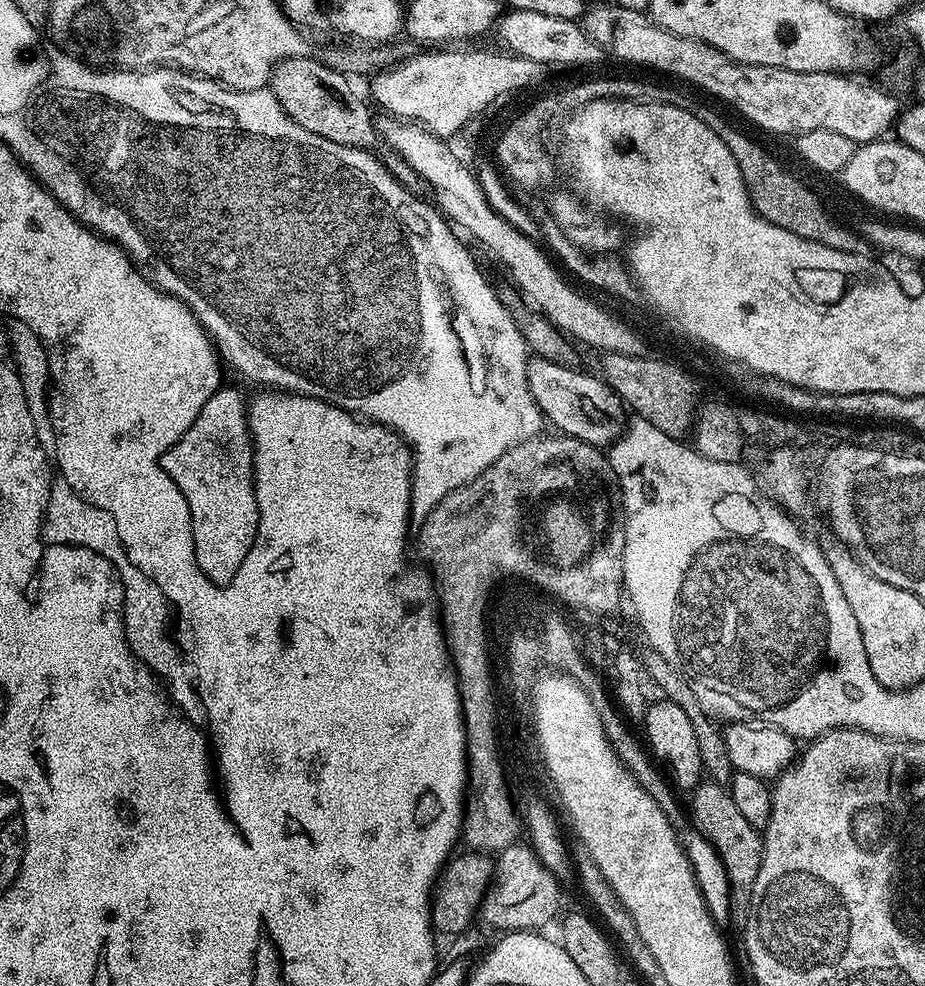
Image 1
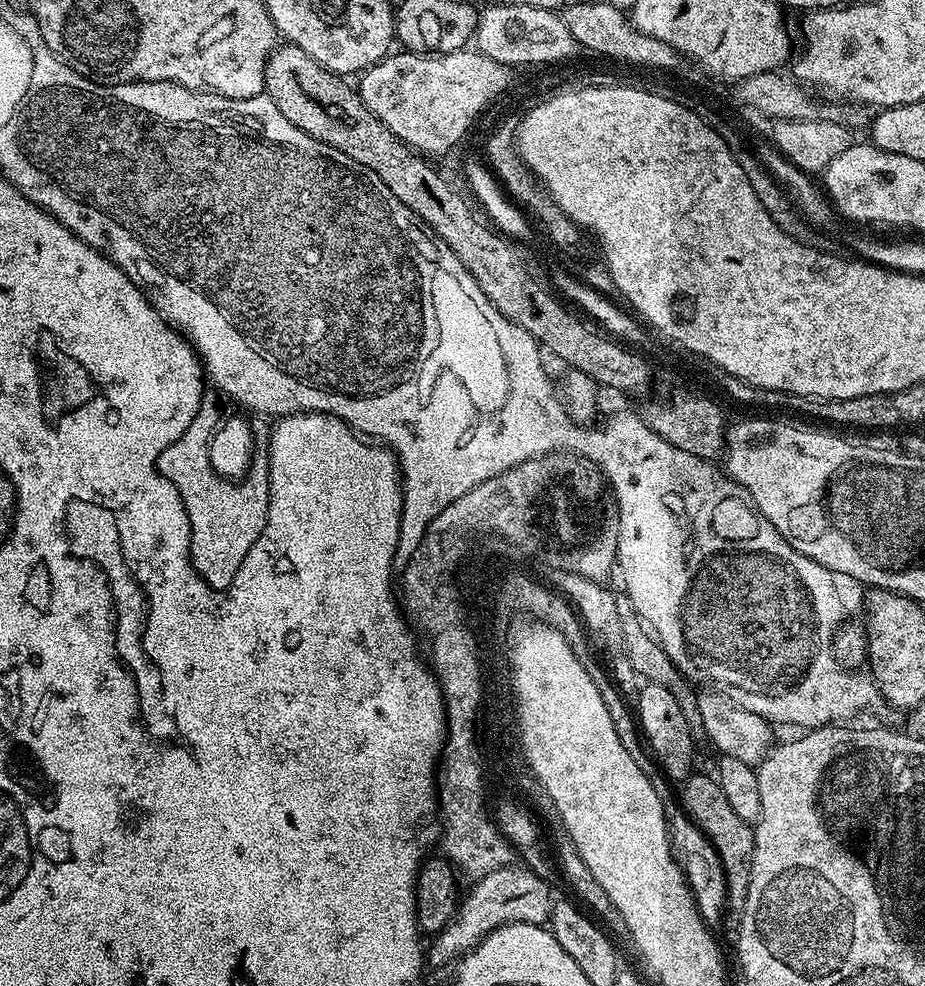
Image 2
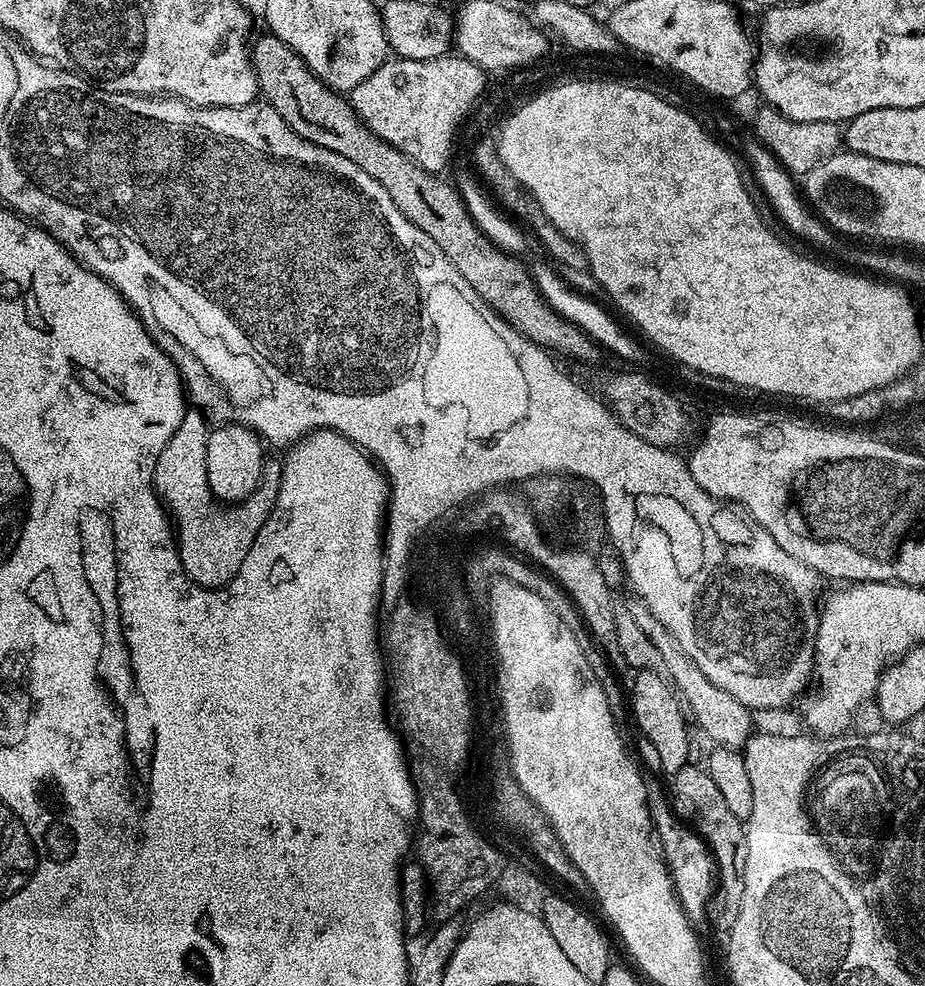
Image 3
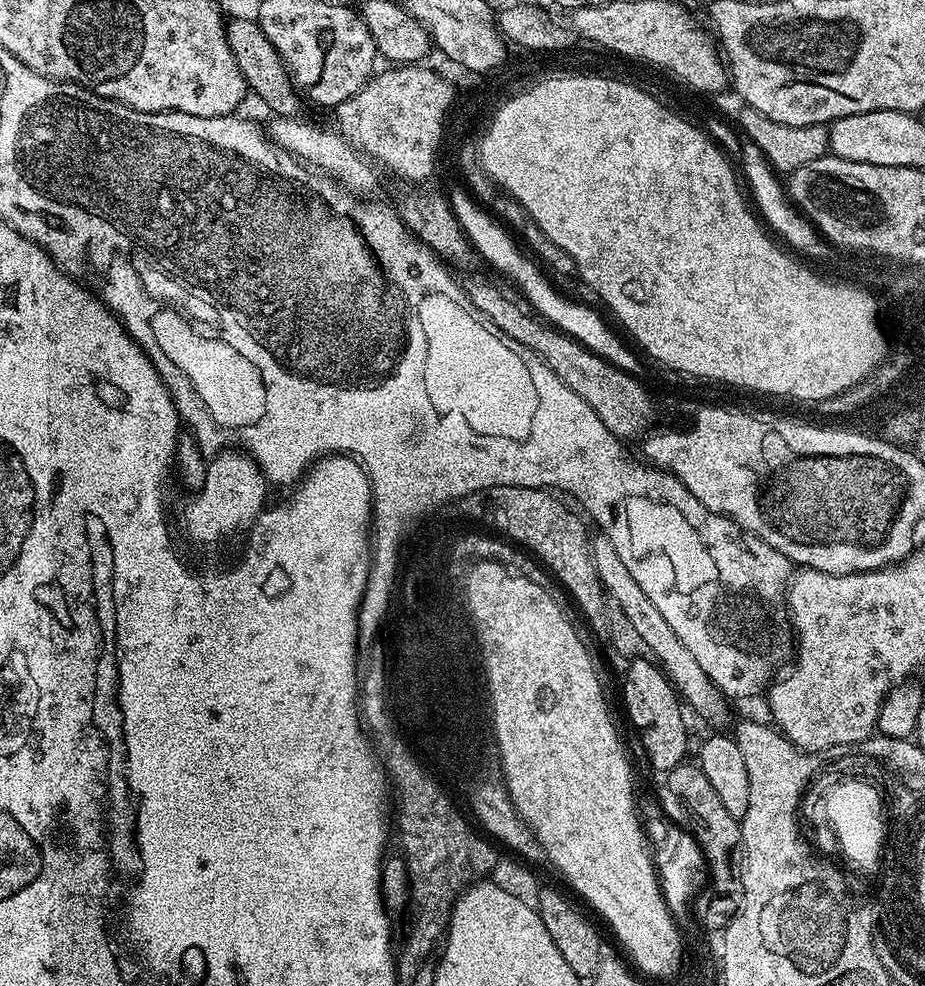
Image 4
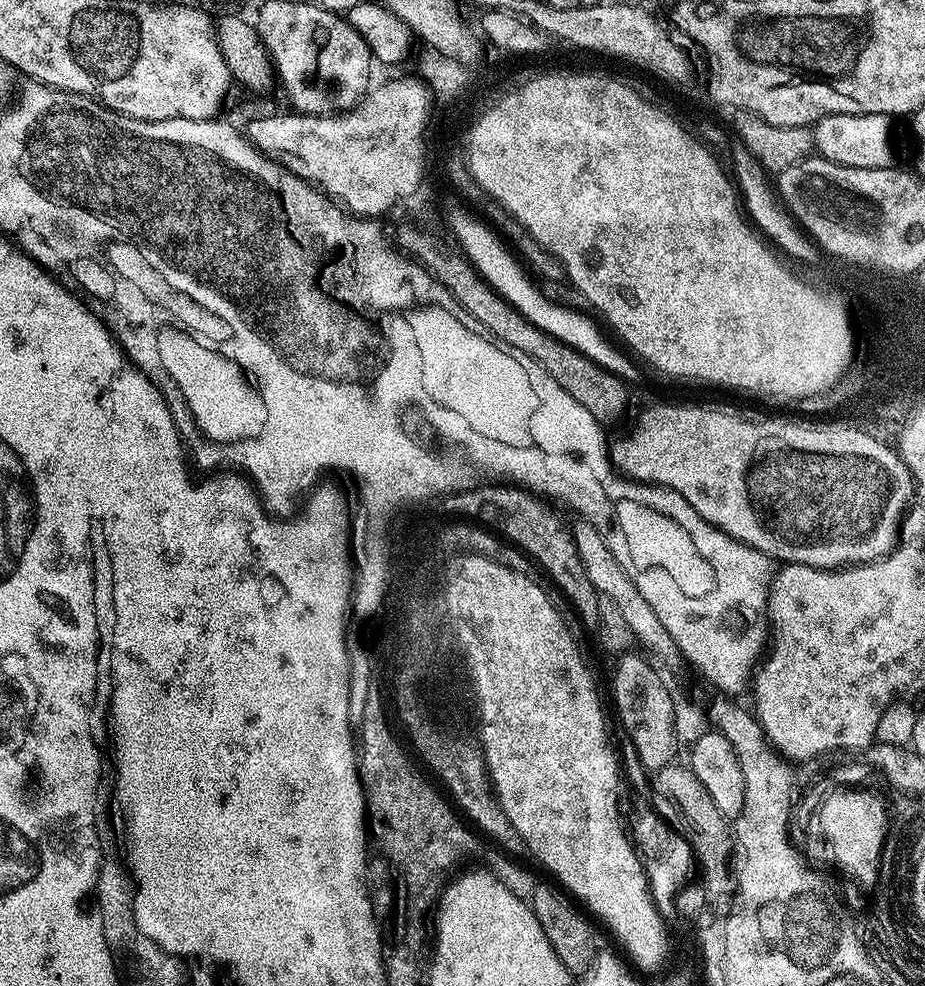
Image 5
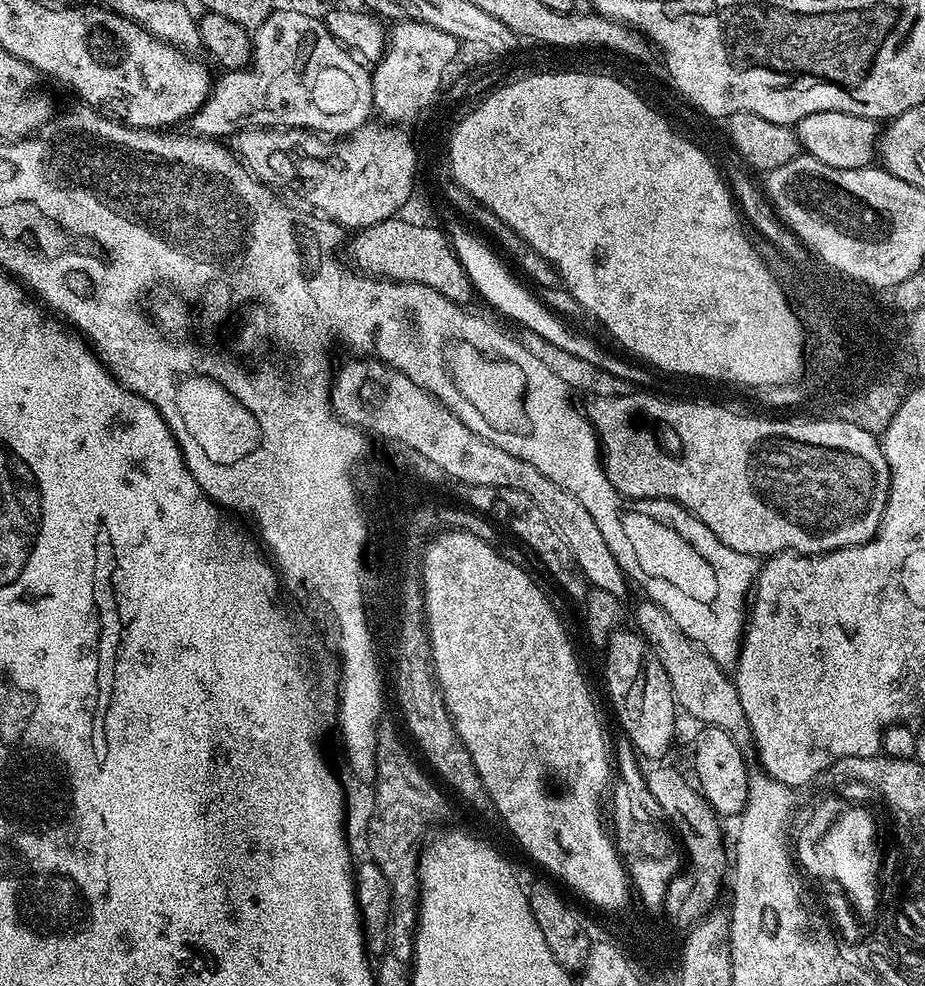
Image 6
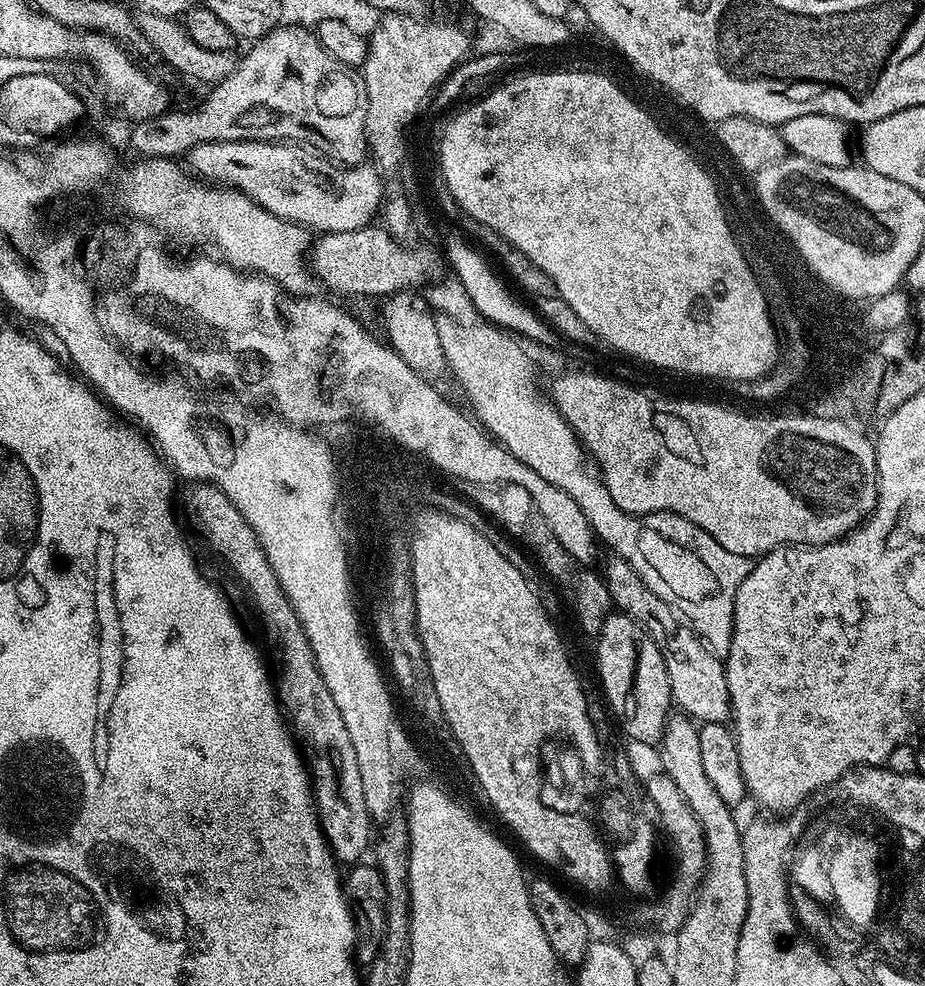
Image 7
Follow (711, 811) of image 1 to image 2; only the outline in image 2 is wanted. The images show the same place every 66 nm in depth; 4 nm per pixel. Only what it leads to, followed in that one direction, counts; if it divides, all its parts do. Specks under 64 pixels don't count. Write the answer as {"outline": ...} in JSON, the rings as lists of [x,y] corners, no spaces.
{"outline":[[[689,775],[683,781],[678,792],[680,807],[691,820],[706,834],[708,841],[718,850],[718,858],[724,867],[726,882],[728,883],[728,908],[734,910],[743,909],[746,902],[746,890],[750,886],[750,866],[754,858],[754,828],[753,825],[742,822],[738,813],[730,806],[726,794],[722,794],[722,786],[715,775],[696,776]]]}

